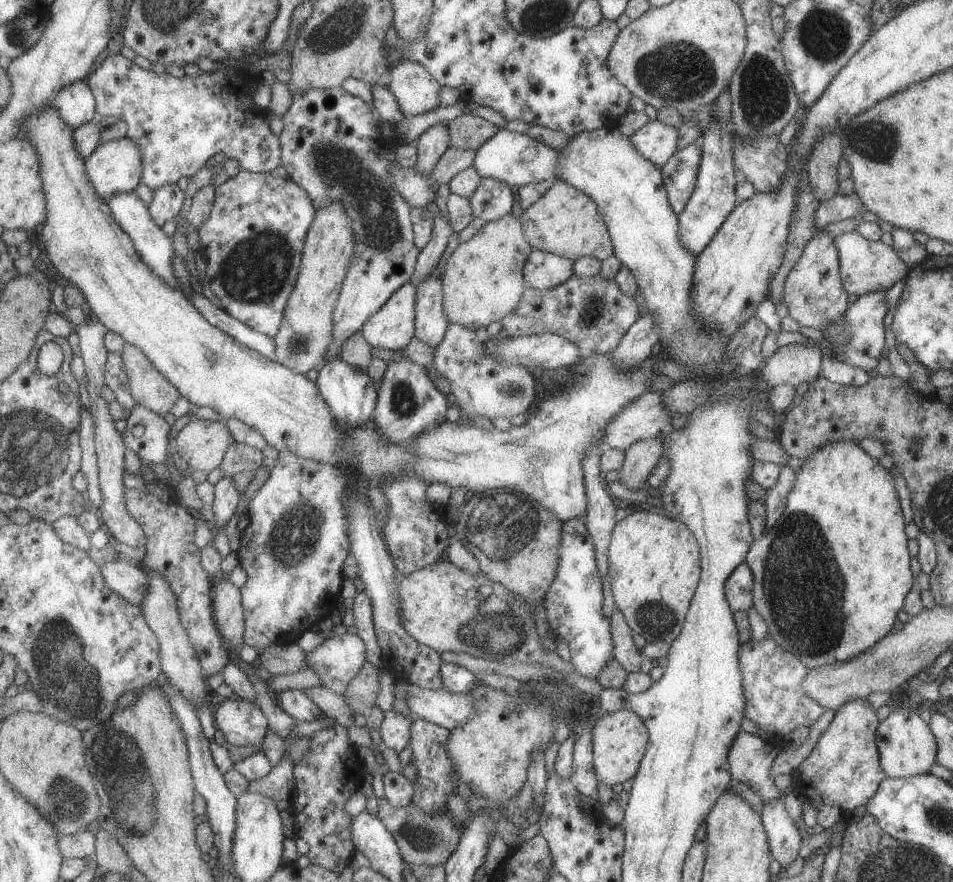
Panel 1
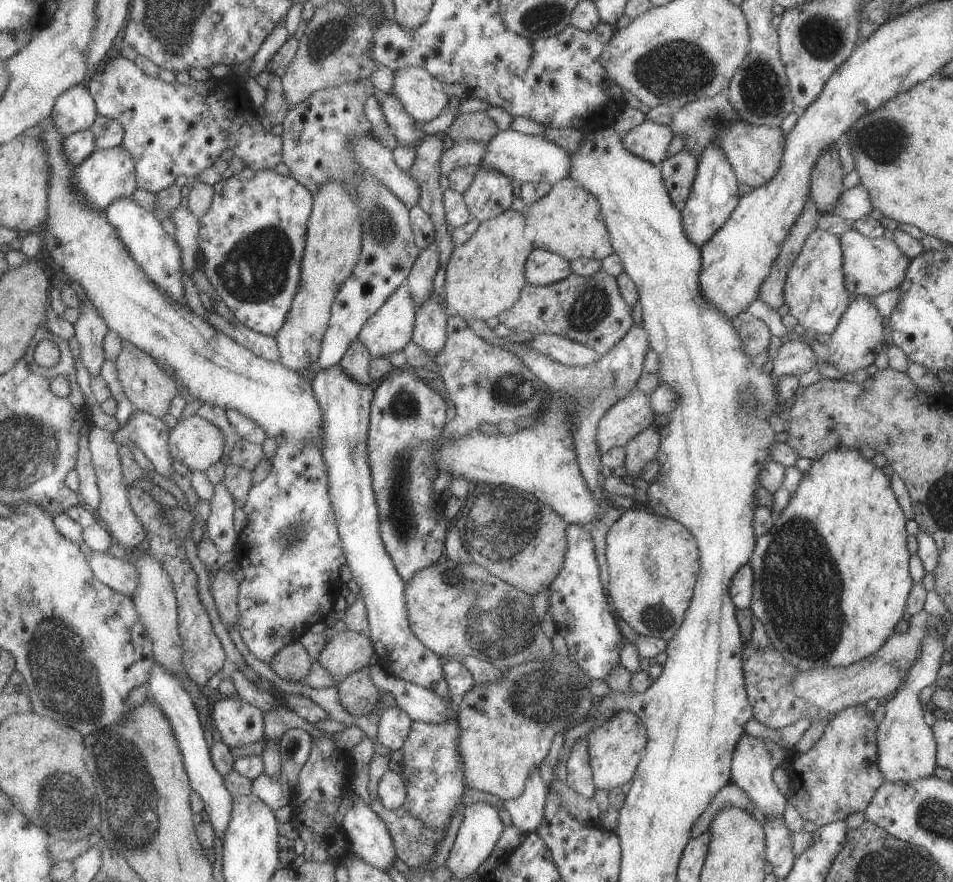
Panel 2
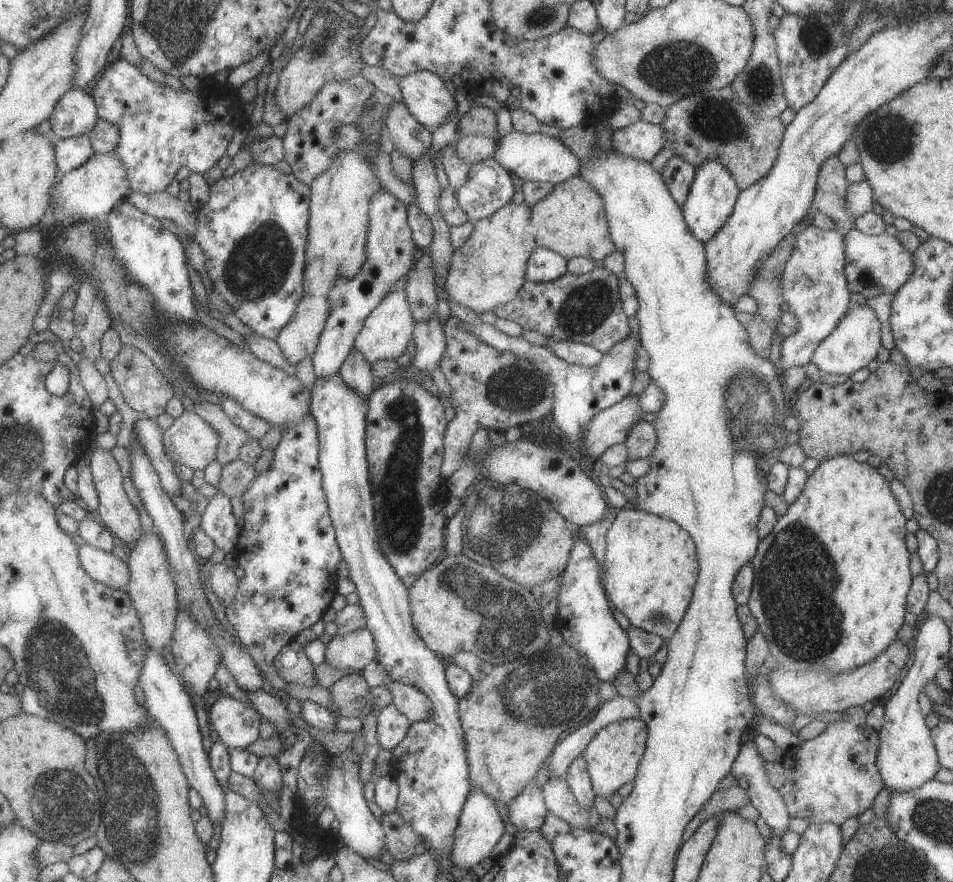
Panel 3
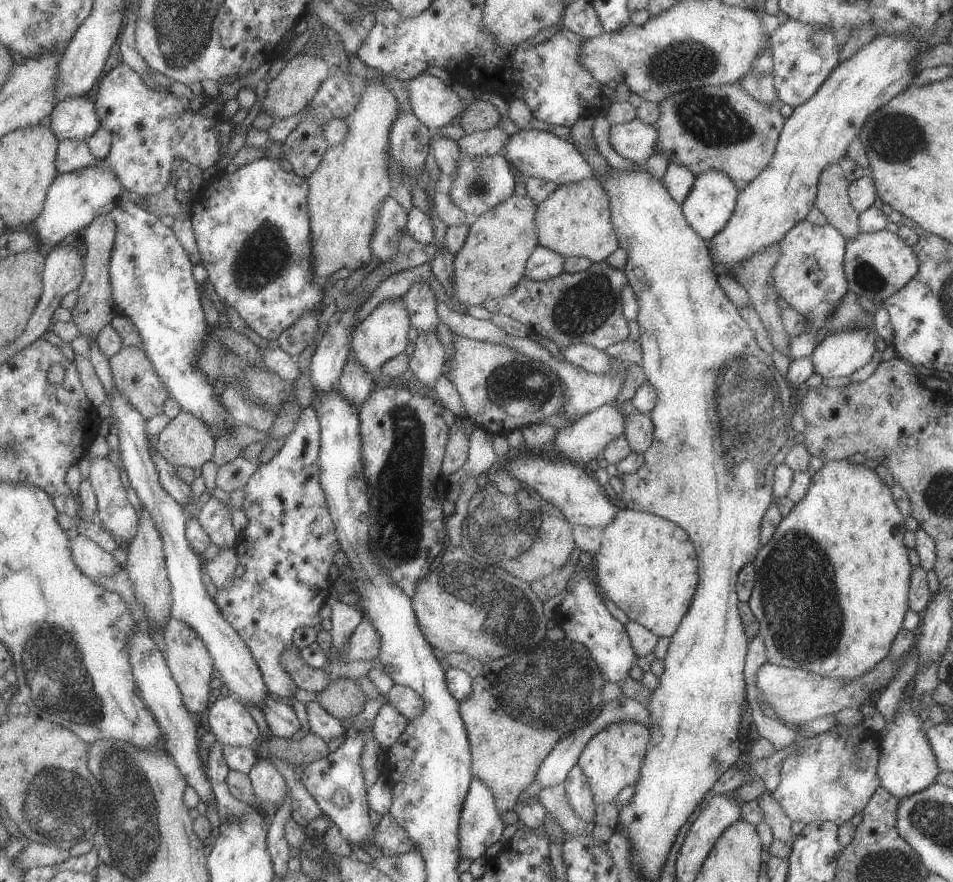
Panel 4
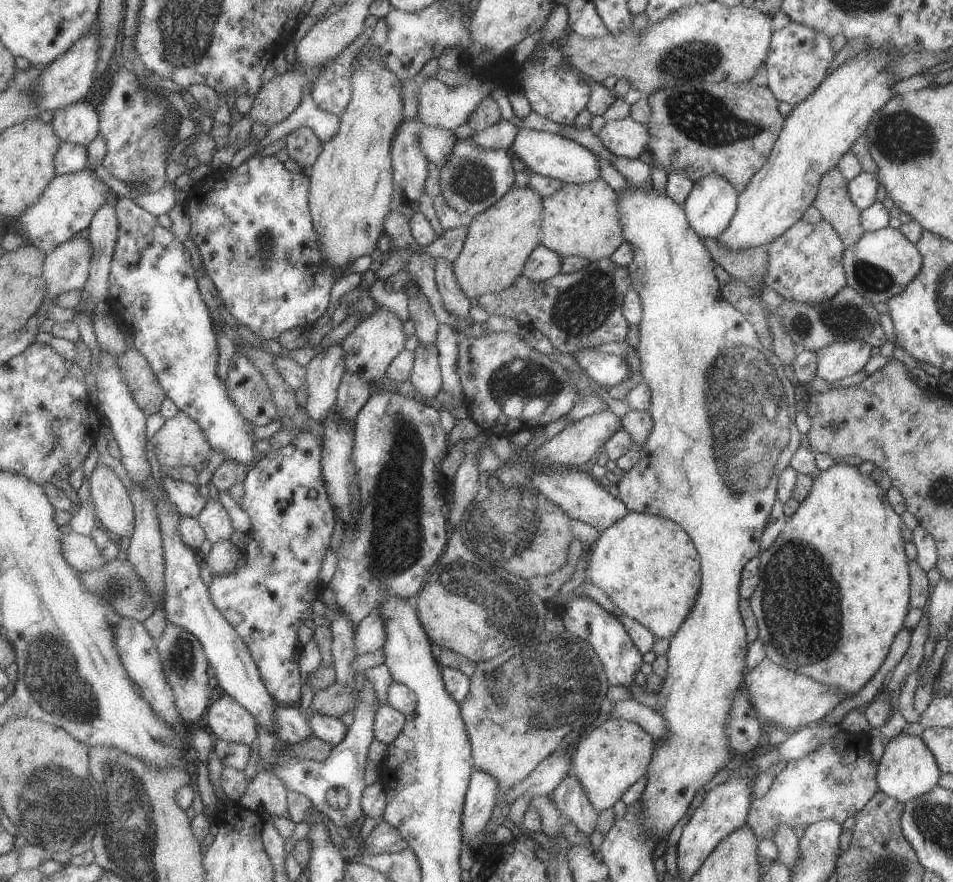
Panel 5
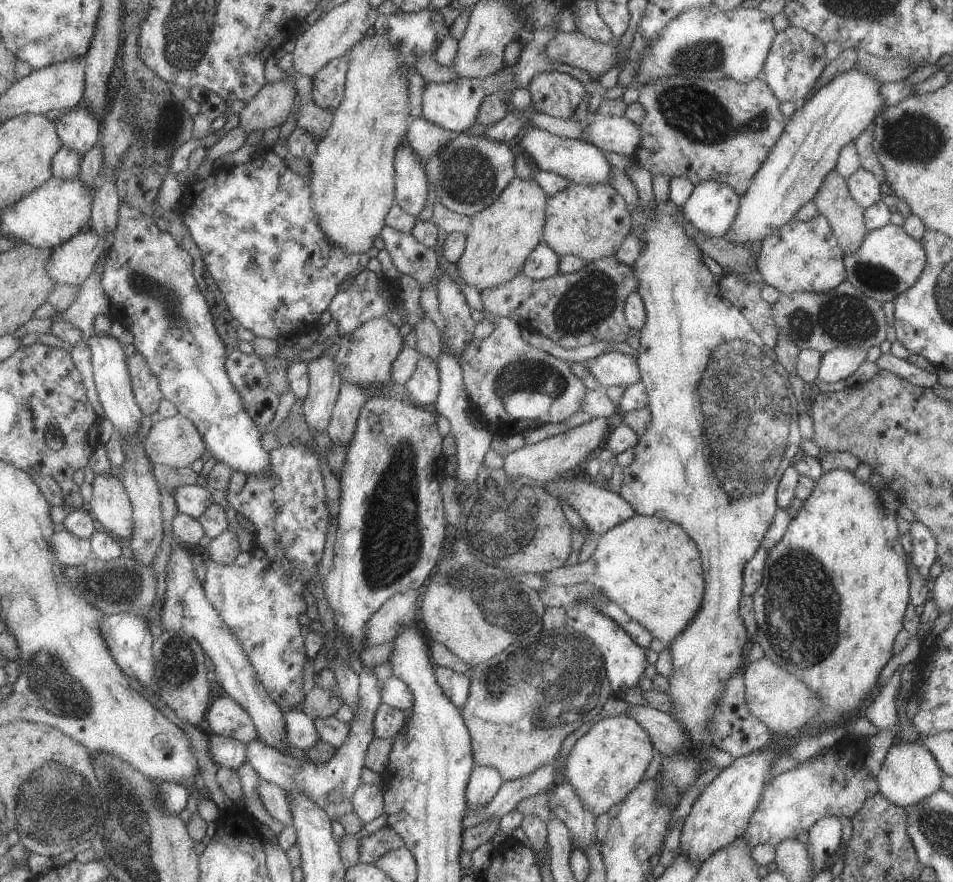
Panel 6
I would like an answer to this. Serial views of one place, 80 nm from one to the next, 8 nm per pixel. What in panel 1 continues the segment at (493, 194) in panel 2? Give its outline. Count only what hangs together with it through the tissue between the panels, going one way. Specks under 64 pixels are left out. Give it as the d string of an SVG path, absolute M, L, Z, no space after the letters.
M484 177L468 199L472 217L483 221L499 220L511 212L515 202L509 184L495 178Z

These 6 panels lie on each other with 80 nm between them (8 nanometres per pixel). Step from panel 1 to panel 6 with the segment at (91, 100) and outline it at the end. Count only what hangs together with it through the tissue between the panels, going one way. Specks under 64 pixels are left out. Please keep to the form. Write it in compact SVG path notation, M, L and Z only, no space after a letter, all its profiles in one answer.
M85 104L70 109L55 121L62 144L79 151L84 158L102 140L100 117Z

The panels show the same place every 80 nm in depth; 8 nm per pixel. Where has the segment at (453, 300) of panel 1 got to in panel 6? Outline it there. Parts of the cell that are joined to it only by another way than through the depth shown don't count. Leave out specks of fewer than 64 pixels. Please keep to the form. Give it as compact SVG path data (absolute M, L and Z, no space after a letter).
M515 178L493 204L470 217L470 228L465 233L463 256L456 266L460 280L481 292L483 289L497 288L521 273L527 255L542 240L546 198L546 194L532 178L527 181Z

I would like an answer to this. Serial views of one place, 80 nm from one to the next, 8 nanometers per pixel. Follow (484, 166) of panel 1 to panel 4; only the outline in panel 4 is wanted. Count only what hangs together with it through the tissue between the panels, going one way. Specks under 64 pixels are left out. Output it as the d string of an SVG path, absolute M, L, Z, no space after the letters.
M529 129L519 130L509 135L502 157L511 163L522 177L551 181L557 186L577 182L579 179L590 179L594 174L582 154L568 140L562 140L549 131Z

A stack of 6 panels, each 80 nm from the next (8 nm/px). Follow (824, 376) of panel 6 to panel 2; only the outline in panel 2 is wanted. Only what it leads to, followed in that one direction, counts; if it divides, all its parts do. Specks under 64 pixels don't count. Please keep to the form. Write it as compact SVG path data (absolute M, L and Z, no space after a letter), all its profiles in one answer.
M856 296L842 312L841 318L838 320L837 326L830 334L830 339L826 344L820 344L816 339L805 340L805 337L797 335L793 331L787 332L787 334L780 339L780 342L783 344L792 340L806 341L807 345L813 350L816 361L819 362L819 364L821 361L831 363L842 373L865 369L869 364L873 364L875 356L882 351L881 348L883 348L886 339L883 335L882 317L879 315L875 305L871 302L871 299L872 297Z

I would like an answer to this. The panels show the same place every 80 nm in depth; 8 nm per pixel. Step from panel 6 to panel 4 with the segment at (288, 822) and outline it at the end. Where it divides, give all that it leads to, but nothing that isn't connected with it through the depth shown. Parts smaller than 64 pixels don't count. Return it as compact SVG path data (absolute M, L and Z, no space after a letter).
M259 759L257 764L252 768L249 776L254 784L258 802L253 805L262 804L267 806L273 803L278 808L285 803L289 786L283 774L277 770L277 766L271 762L271 759Z

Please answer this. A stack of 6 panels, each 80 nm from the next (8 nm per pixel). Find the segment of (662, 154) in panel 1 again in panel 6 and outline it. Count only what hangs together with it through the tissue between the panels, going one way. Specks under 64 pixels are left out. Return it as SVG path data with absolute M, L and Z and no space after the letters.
M595 117L589 125L582 126L583 136L600 151L616 152L630 160L635 156L641 133L638 125L627 117Z

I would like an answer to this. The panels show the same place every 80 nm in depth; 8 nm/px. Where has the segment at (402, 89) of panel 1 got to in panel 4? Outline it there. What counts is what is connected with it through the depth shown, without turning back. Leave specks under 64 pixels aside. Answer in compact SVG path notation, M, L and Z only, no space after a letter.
M423 73L408 81L412 111L433 132L463 112L463 100L441 78Z

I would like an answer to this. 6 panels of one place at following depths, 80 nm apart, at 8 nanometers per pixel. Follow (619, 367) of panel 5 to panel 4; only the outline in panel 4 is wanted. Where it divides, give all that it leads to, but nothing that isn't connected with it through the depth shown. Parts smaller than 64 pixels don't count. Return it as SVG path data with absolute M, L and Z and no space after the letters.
M586 344L569 345L559 349L559 352L565 362L595 375L605 374L613 360L606 351Z

